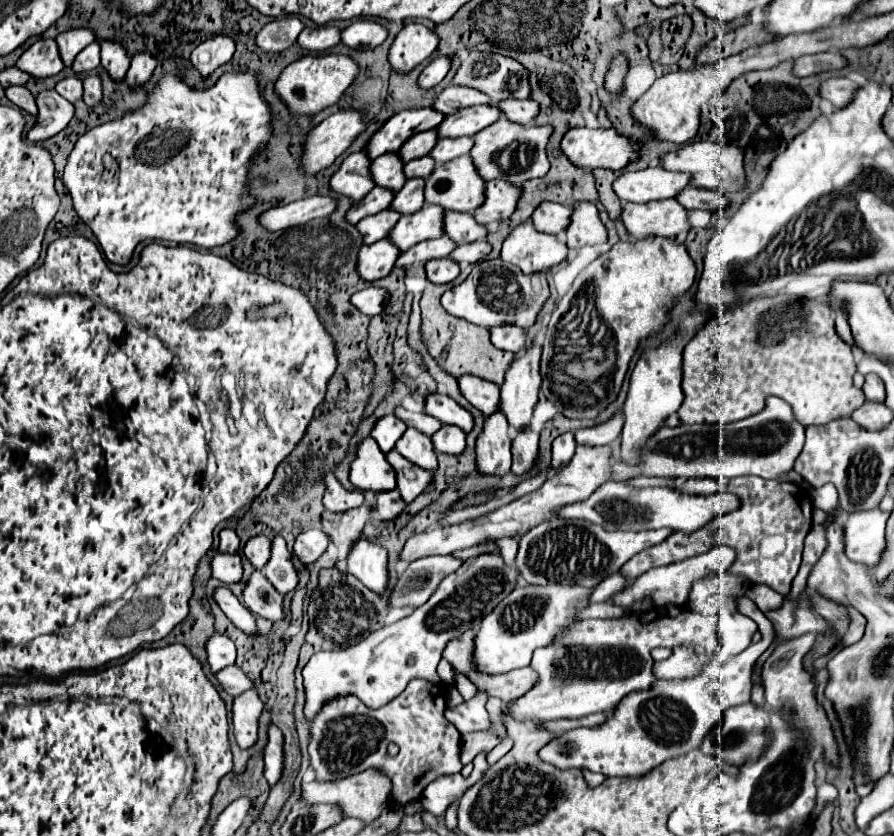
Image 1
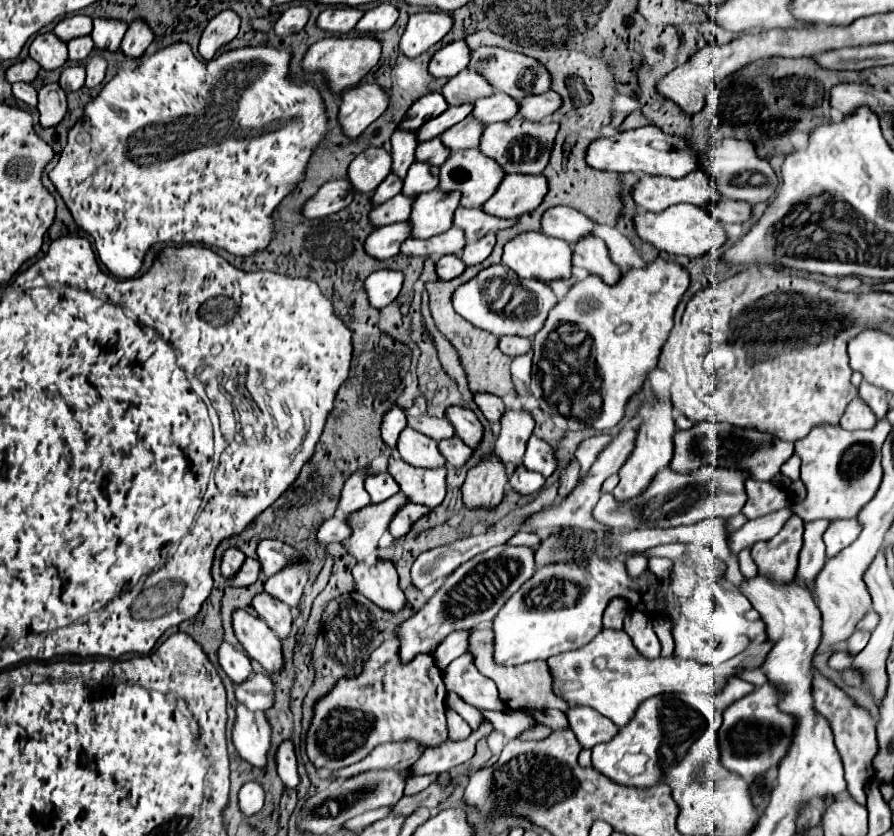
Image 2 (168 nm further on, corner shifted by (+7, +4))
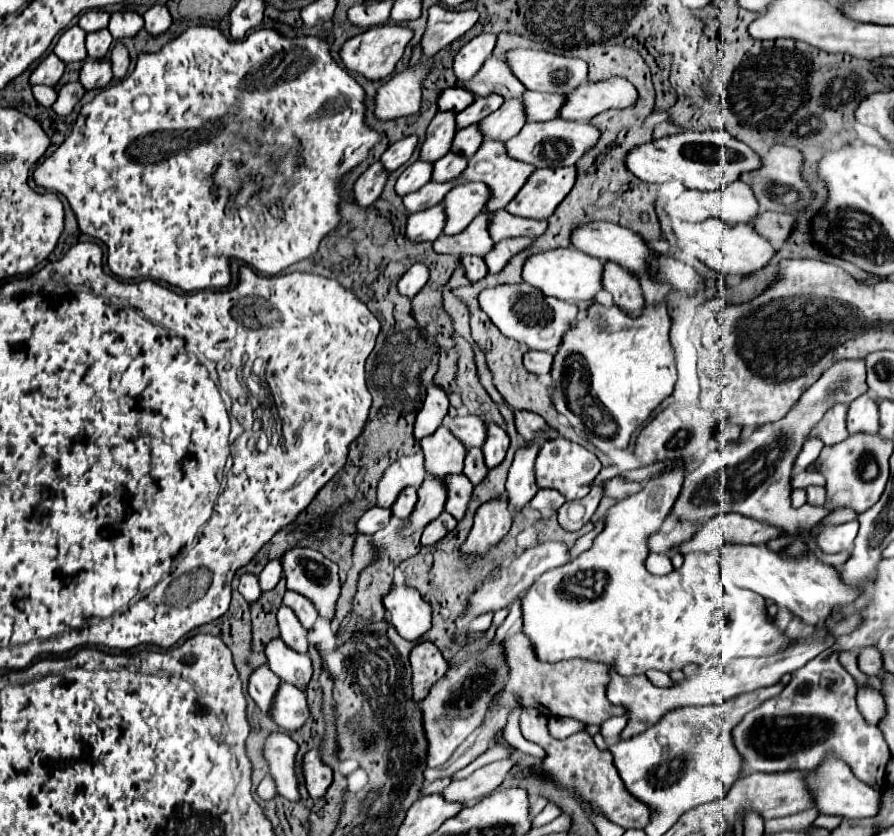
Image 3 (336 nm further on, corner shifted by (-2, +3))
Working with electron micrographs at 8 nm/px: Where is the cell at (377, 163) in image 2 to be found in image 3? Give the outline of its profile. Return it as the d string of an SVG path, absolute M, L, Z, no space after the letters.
M405 137L405 139L389 145L387 151L381 155L383 169L395 171L397 167L401 167L411 157L411 153L417 149L417 143L419 143L417 137Z

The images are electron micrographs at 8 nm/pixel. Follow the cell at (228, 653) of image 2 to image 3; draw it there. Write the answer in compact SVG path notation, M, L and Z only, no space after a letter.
M261 665L251 673L247 691L263 713L269 711L269 705L271 705L273 693L277 691L277 685L279 685L279 677L267 665Z

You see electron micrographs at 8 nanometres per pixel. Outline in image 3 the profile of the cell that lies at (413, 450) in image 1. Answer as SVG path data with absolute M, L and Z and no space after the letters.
M441 425L435 433L421 439L421 451L425 455L425 471L431 475L461 473L465 447Z

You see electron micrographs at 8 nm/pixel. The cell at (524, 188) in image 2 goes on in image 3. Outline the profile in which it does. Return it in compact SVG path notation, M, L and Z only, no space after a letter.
M575 167L537 169L521 191L505 205L511 215L527 219L547 219L565 199L575 181Z

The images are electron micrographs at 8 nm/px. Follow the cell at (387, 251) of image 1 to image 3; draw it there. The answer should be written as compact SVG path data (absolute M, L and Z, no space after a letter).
M435 205L431 209L425 209L421 213L413 213L407 217L405 237L413 243L435 241L441 235L443 225L445 225L445 213L441 205Z

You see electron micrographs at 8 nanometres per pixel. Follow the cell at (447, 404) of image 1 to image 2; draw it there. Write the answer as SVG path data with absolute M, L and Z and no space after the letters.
M460 406L448 408L446 414L448 414L448 420L452 422L456 434L464 440L464 444L468 444L472 450L476 450L484 436L484 426L478 420L478 416L470 408L460 408Z

